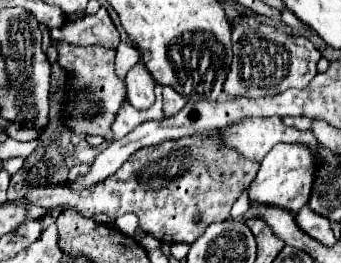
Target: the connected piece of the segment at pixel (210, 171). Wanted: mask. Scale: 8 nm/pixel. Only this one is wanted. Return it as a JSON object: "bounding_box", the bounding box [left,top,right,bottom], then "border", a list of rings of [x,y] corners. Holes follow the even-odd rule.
{"bounding_box":[24,131,258,245],"border":[[[210,131],[208,135],[200,133],[138,149],[114,175],[88,189],[78,191],[66,185],[48,185],[32,189],[24,201],[44,209],[68,205],[84,217],[104,213],[110,219],[118,219],[132,211],[138,215],[142,231],[154,235],[158,241],[192,245],[210,223],[230,217],[234,201],[254,181],[258,167],[258,163],[246,161],[234,149],[226,147],[218,131]],[[196,215],[200,217],[198,221],[194,221]]]}

